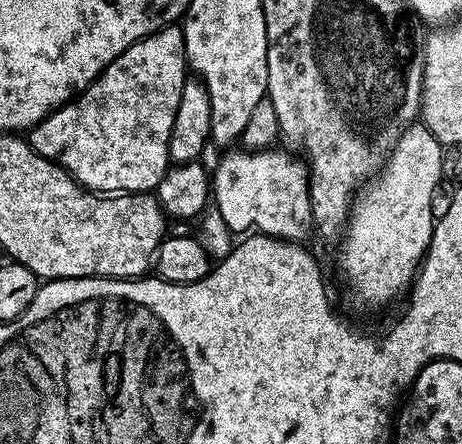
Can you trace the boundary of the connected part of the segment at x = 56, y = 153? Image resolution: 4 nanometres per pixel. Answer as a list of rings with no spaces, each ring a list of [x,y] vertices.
[[[180,26],[159,28],[154,34],[143,36],[134,46],[130,46],[102,74],[94,81],[85,92],[80,93],[75,100],[69,100],[58,110],[54,110],[42,122],[38,122],[27,133],[26,139],[31,148],[42,158],[52,160],[60,168],[64,168],[72,179],[77,180],[82,188],[97,194],[131,194],[134,192],[151,193],[162,182],[162,178],[168,173],[170,161],[168,159],[168,147],[170,146],[170,130],[174,130],[174,114],[178,114],[178,98],[182,98],[182,86],[186,79],[186,61],[184,59],[184,29]]]

